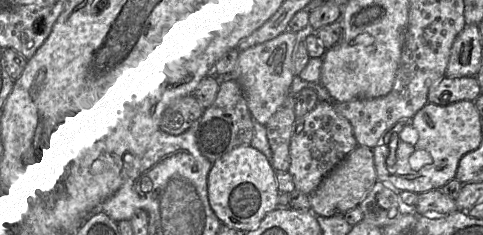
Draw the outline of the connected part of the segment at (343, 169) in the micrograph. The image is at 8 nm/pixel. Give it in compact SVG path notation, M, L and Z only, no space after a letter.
M366 146L357 147L325 178L310 195L310 210L316 216L332 217L344 215L357 207L376 183L377 176L374 166L373 151Z

